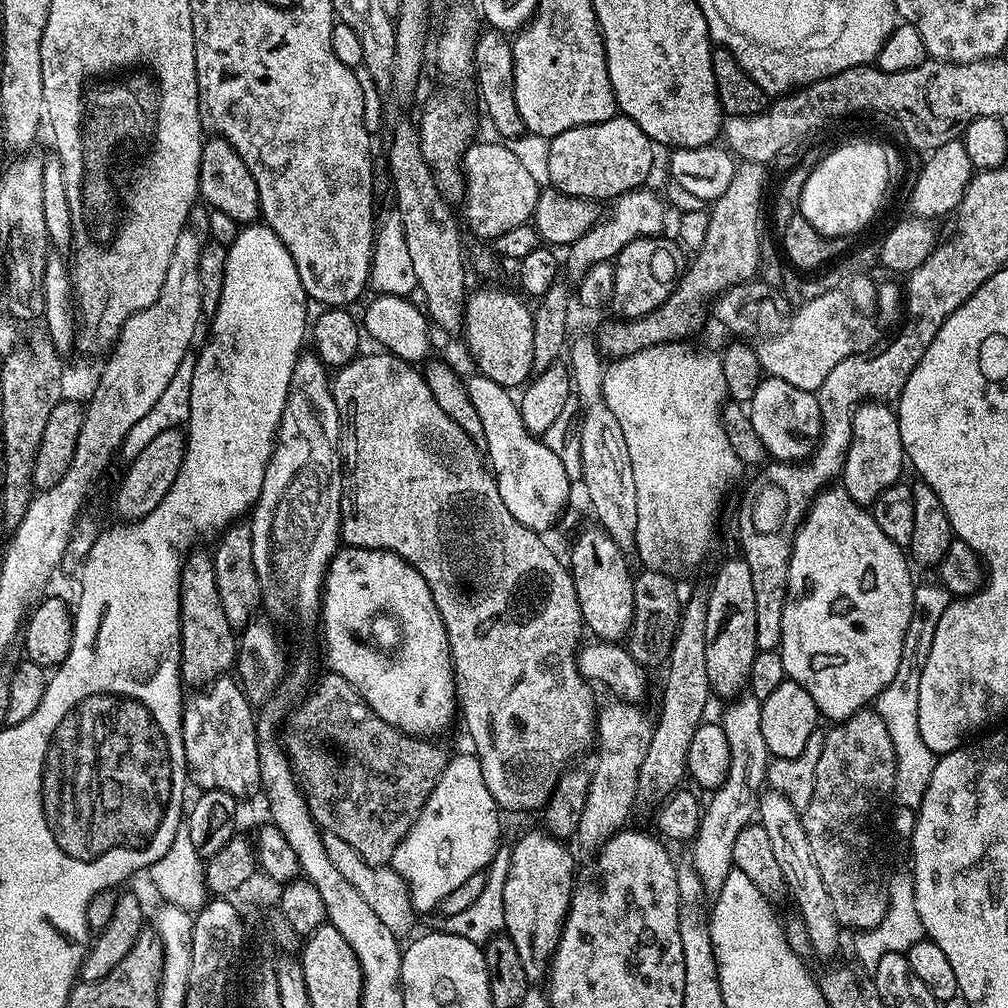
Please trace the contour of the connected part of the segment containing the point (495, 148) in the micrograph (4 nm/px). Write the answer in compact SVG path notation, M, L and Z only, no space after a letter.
M479 142L469 144L468 149L464 152L462 165L464 173L463 223L466 225L467 231L469 228L474 235L481 236L482 239L488 240L488 242L494 242L499 236L506 234L506 230L514 230L514 226L529 223L534 214L534 206L538 202L542 191L541 185L536 185L535 174L508 149L511 147L504 142L496 143L500 144L479 144Z

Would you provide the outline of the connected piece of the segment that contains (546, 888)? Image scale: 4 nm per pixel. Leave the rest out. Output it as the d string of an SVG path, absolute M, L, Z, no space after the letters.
M547 830L539 831L524 832L517 838L516 845L511 845L510 870L503 891L503 931L514 942L514 950L518 950L518 958L522 958L522 970L526 970L529 982L543 981L548 975L552 955L564 929L564 919L568 916L574 873L578 868L572 857L573 849L568 849L563 839Z

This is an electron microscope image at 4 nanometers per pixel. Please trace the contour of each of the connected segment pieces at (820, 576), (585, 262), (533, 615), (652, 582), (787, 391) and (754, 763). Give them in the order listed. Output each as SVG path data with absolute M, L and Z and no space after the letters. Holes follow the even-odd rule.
M829 486L812 502L812 507L804 515L795 538L792 540L792 553L788 567L788 585L786 586L786 602L782 606L782 638L778 649L782 658L782 666L786 666L786 677L798 682L810 698L814 698L814 706L821 717L828 722L839 722L850 718L856 712L863 712L875 701L876 696L886 686L890 686L890 678L894 678L898 670L898 662L902 662L902 642L906 642L906 630L910 626L910 614L914 610L914 590L916 584L912 580L912 572L908 569L909 557L901 545L890 542L886 534L874 522L871 511L865 505L854 502L843 486Z
M637 190L617 196L611 205L612 213L605 215L582 238L578 238L567 249L566 276L572 282L578 282L583 278L586 270L603 260L612 260L630 242L634 242L639 236L660 236L663 233L664 223L668 220L669 209L665 201L656 197L648 190ZM665 208L665 209L664 209ZM668 211L668 212L667 212ZM572 279L572 280L571 280Z
M372 350L367 354L361 354L355 360L344 365L331 377L330 383L332 385L332 393L336 399L336 404L341 410L348 410L352 408L352 440L356 443L356 461L353 462L352 468L350 464L350 471L346 476L346 498L340 502L340 539L349 548L381 548L384 552L393 552L395 556L400 556L410 566L414 566L414 570L418 570L418 574L422 574L422 578L426 578L426 586L430 590L430 594L434 598L434 606L438 610L438 614L442 618L442 622L446 626L446 638L450 646L450 654L452 655L452 674L456 682L456 698L458 701L458 712L462 717L464 716L464 724L468 727L468 736L472 739L471 751L474 753L477 760L482 766L482 778L486 781L486 790L490 790L490 798L494 798L496 807L508 812L532 812L535 810L543 809L548 800L552 796L554 786L558 782L558 778L570 767L573 763L572 760L575 756L580 756L584 751L593 747L596 738L596 718L598 715L598 703L592 697L593 685L584 679L583 674L579 672L579 662L577 660L577 651L581 647L582 639L580 640L580 632L585 631L584 619L580 617L580 607L578 606L578 594L574 590L574 582L572 581L572 573L564 564L551 552L550 549L544 548L543 539L538 538L538 533L530 530L526 526L522 526L522 522L518 522L518 518L514 518L510 514L510 510L506 510L502 506L502 494L496 492L496 478L492 475L489 465L486 463L485 457L482 455L481 449L478 447L470 437L467 436L458 426L458 423L451 420L450 415L438 406L435 401L434 394L430 390L430 386L425 380L425 373L419 367L413 366L409 361L398 358L392 355L391 352L383 350Z
M640 570L634 576L634 618L626 637L626 647L629 654L648 670L652 670L655 664L663 665L667 661L680 625L682 594L680 598L680 592L676 589L675 582L666 573L667 571L664 570Z
M768 376L761 379L754 398L750 401L754 430L758 432L765 453L776 462L804 462L820 443L822 418L816 393L798 390L790 382Z
M741 694L729 703L732 705L722 717L726 743L730 745L730 770L722 786L711 793L712 801L703 805L690 856L690 862L696 868L698 878L702 878L702 886L708 894L719 892L722 882L726 882L732 872L731 851L734 842L739 832L757 819L762 789L768 779L770 757L766 738L762 738L760 701L750 694Z

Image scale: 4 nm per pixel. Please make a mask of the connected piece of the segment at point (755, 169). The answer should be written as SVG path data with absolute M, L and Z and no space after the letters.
M741 163L726 194L711 201L706 226L706 242L695 249L692 265L679 277L666 302L648 316L627 321L612 318L595 333L596 344L608 358L629 356L660 344L680 342L683 336L692 336L706 320L706 305L730 286L753 279L760 270L760 199L764 196L763 164Z

